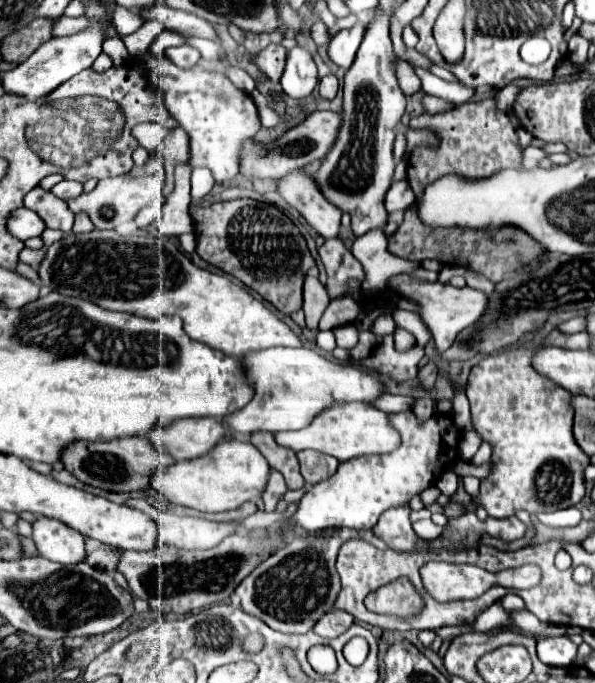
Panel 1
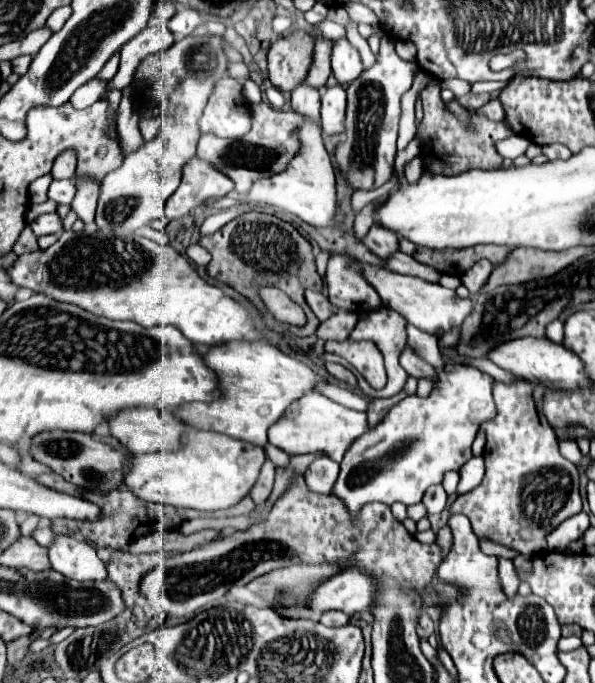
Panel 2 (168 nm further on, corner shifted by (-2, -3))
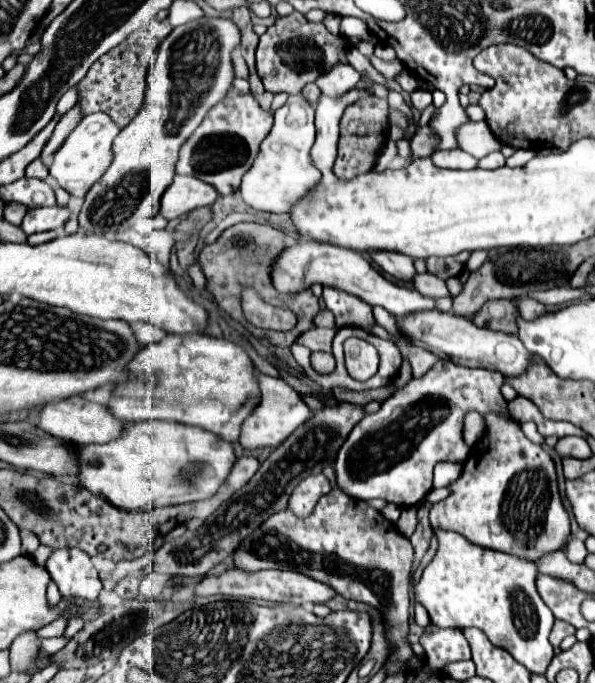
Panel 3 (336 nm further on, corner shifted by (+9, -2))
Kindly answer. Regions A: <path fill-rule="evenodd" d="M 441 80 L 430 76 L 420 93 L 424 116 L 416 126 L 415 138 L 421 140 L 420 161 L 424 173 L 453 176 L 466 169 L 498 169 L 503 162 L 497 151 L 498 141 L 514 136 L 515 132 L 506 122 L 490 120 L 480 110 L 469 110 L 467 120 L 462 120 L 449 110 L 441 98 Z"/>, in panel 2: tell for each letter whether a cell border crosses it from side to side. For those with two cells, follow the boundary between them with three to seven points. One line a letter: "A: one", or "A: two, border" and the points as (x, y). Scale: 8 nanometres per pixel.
A: one

